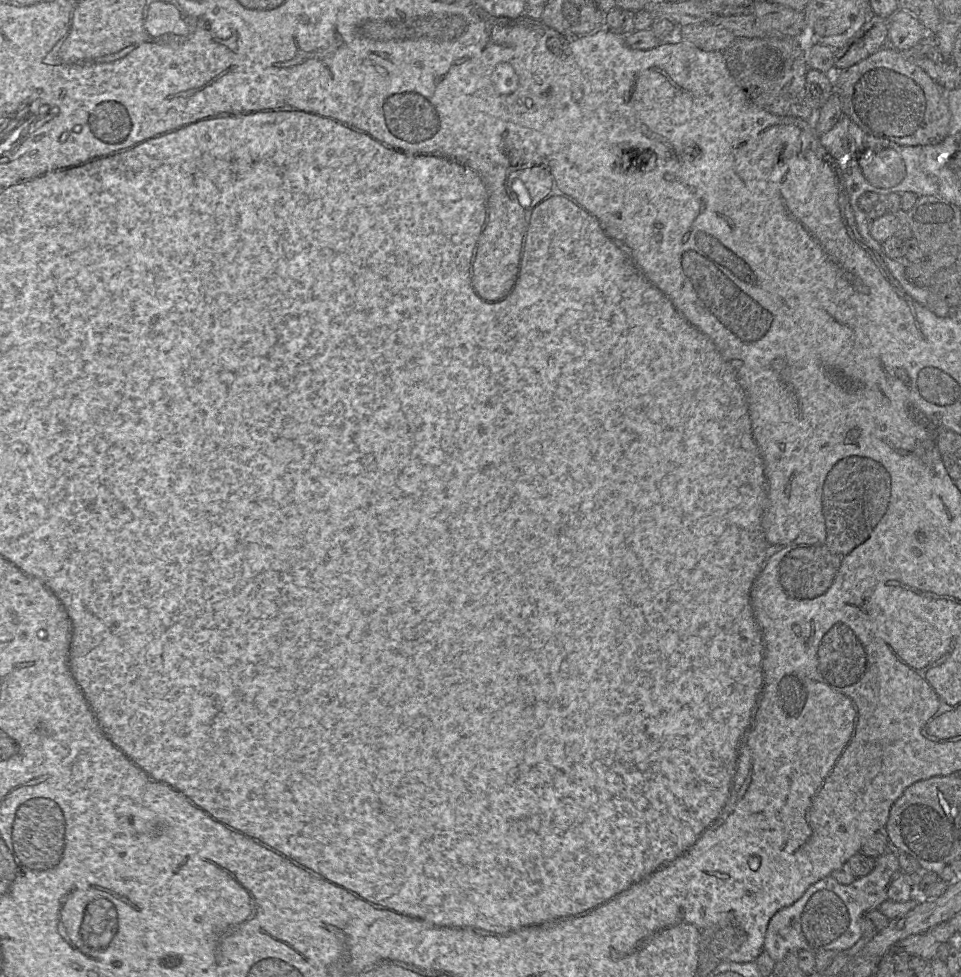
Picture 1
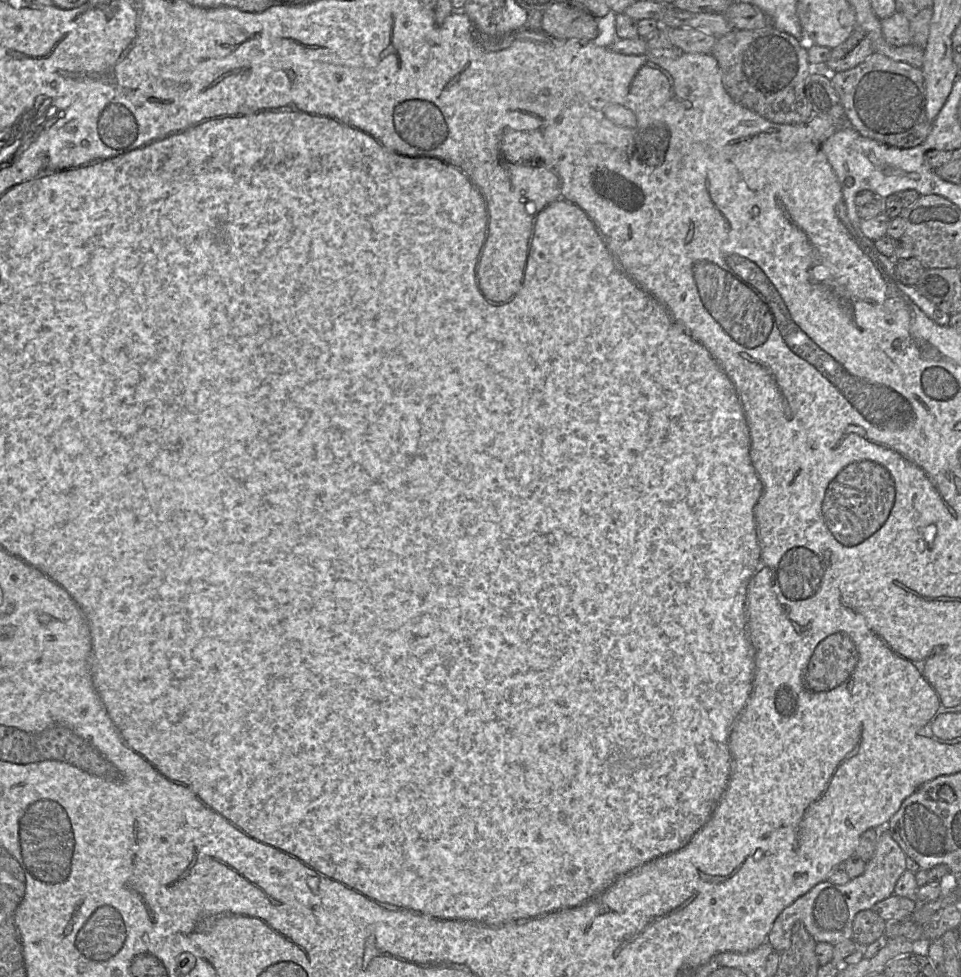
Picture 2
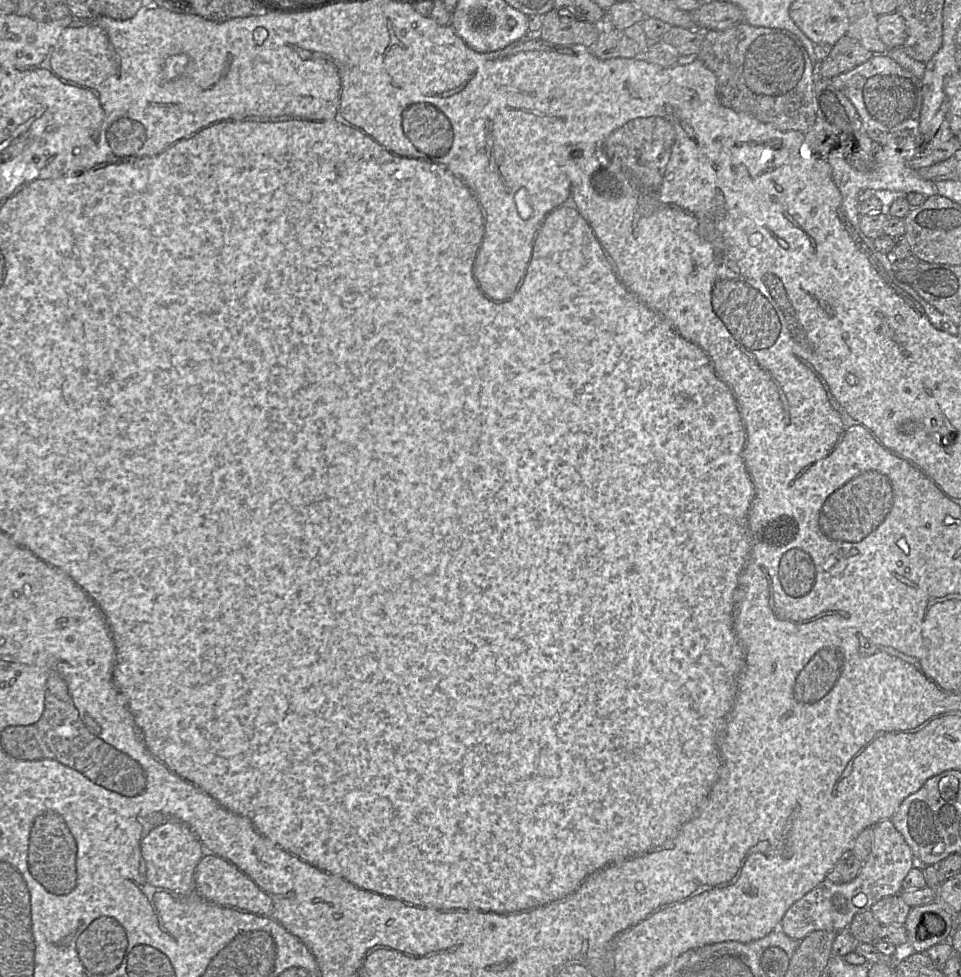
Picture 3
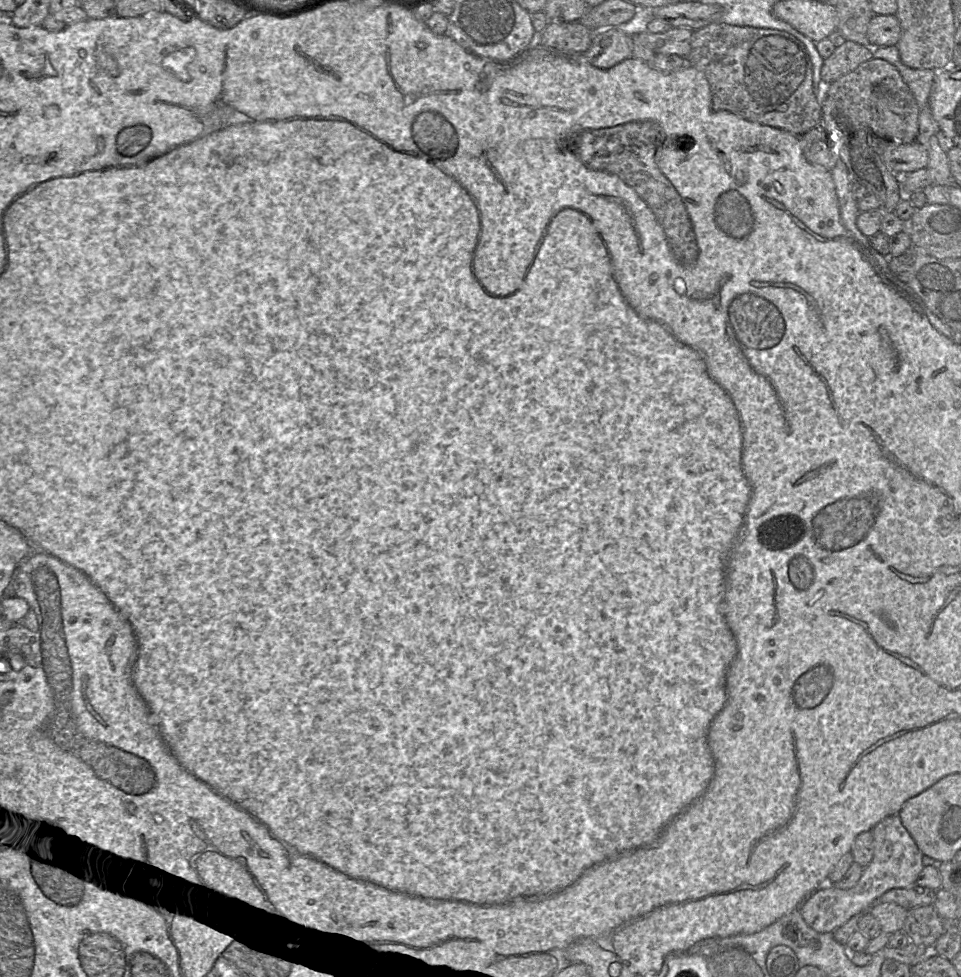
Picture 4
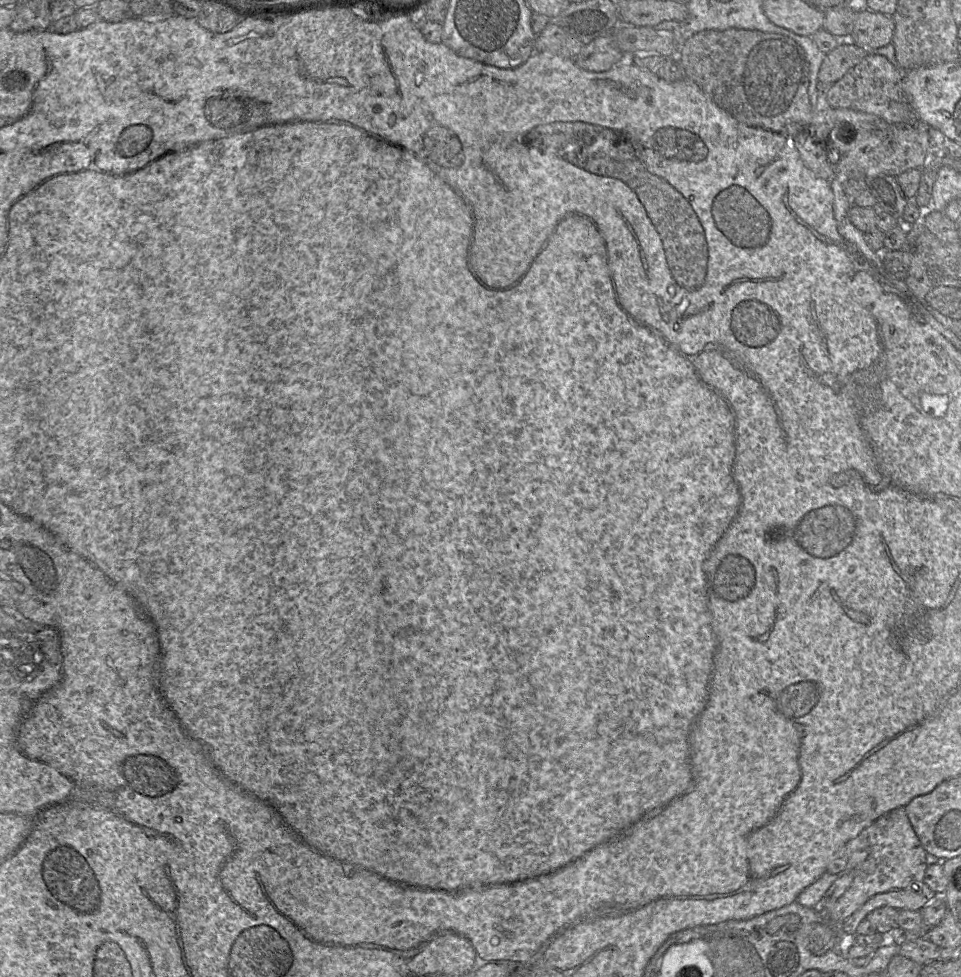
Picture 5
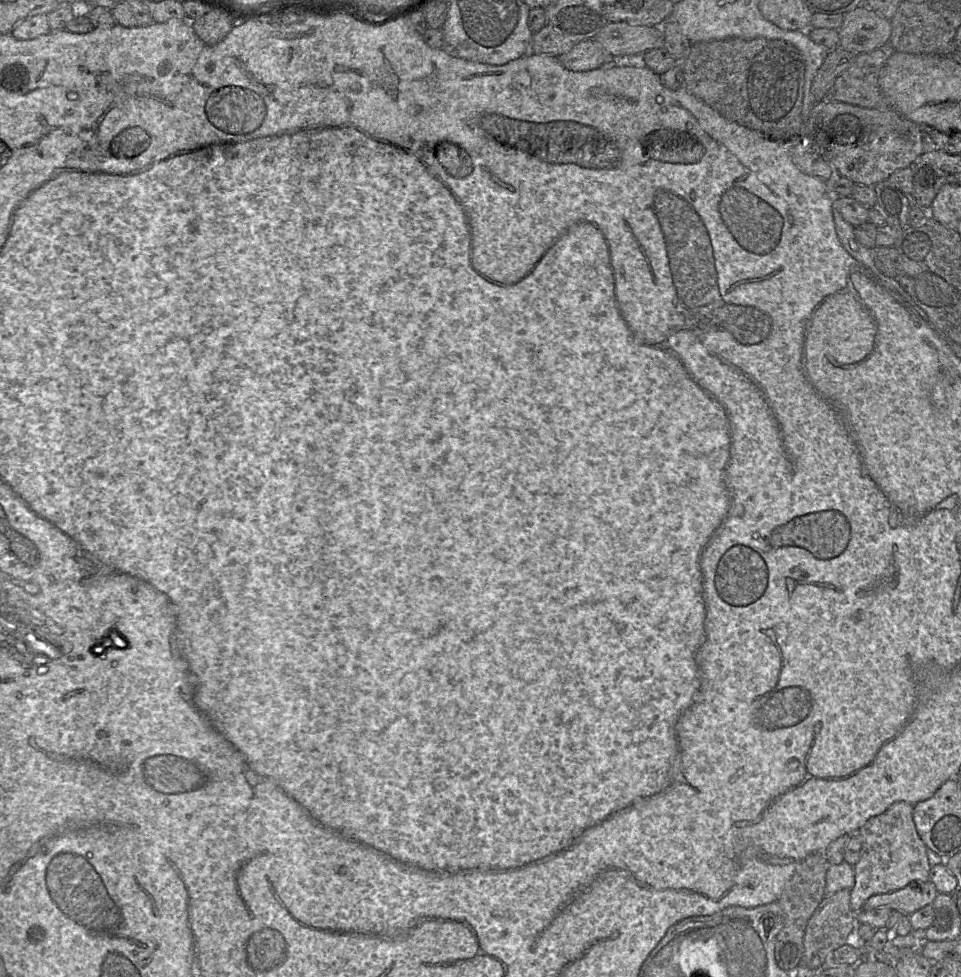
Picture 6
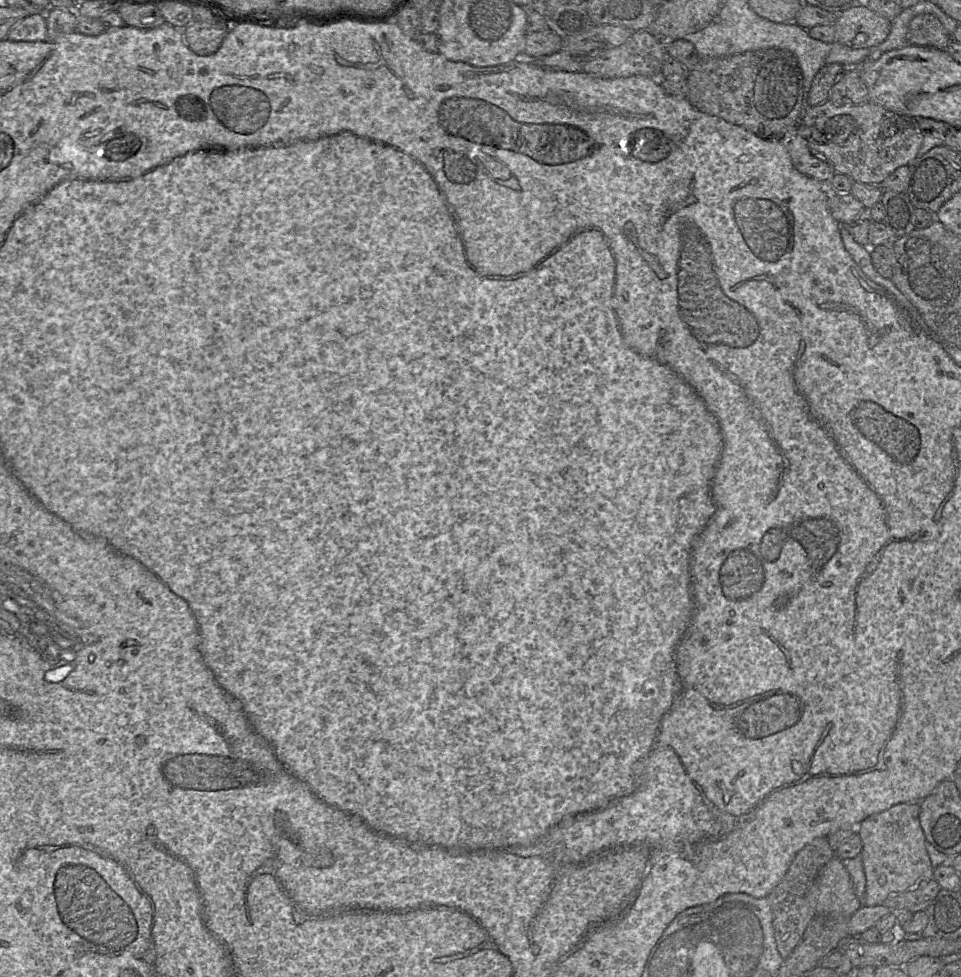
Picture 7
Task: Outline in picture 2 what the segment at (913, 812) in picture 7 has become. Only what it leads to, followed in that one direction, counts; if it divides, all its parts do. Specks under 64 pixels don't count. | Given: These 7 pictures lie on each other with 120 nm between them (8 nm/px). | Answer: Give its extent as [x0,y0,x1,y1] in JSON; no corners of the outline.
[767,828,906,953]

